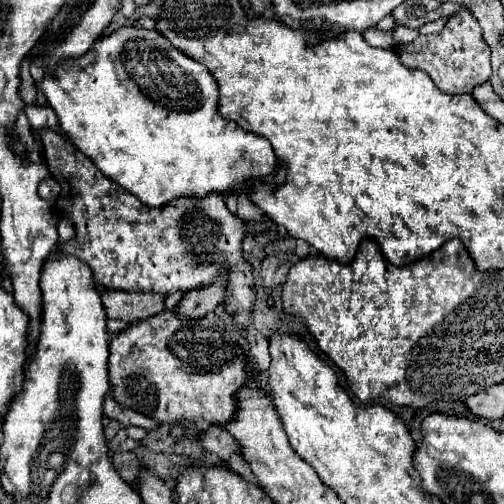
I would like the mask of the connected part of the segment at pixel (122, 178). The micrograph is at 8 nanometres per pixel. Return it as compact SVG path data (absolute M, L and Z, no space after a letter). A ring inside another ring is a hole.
M122 26L120 30L112 32L110 36L100 38L82 58L78 58L74 62L66 60L66 62L58 64L56 78L44 76L44 80L40 82L40 88L46 94L48 104L54 108L58 122L60 122L60 128L72 138L72 144L80 152L84 152L104 176L108 176L116 184L124 186L128 192L132 192L148 208L162 208L164 204L170 204L176 198L204 198L210 192L220 194L220 196L232 194L236 190L246 192L250 188L252 180L264 180L266 176L270 176L278 168L276 154L274 154L274 150L266 138L252 134L252 132L246 132L236 122L220 116L220 112L218 112L218 84L216 84L214 76L204 68L204 64L192 60L190 56L186 56L184 52L174 48L162 34L158 34L154 30L136 28L136 26Z

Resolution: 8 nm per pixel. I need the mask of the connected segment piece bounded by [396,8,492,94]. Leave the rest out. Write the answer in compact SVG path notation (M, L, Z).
M466 8L450 16L438 34L418 36L414 42L396 48L396 54L404 66L424 70L446 94L470 94L472 88L486 82L492 72L490 48L482 38L476 18Z

